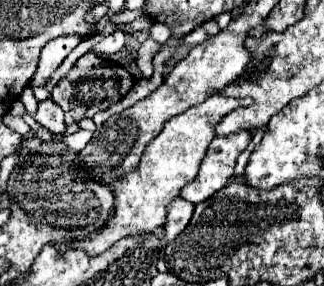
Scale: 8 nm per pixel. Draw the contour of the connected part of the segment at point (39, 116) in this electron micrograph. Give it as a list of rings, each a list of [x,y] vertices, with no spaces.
[[[50,98],[38,102],[38,112],[34,116],[34,120],[48,128],[50,132],[56,134],[64,134],[66,132],[66,124],[64,124],[64,112],[58,108],[58,104],[54,104]]]

